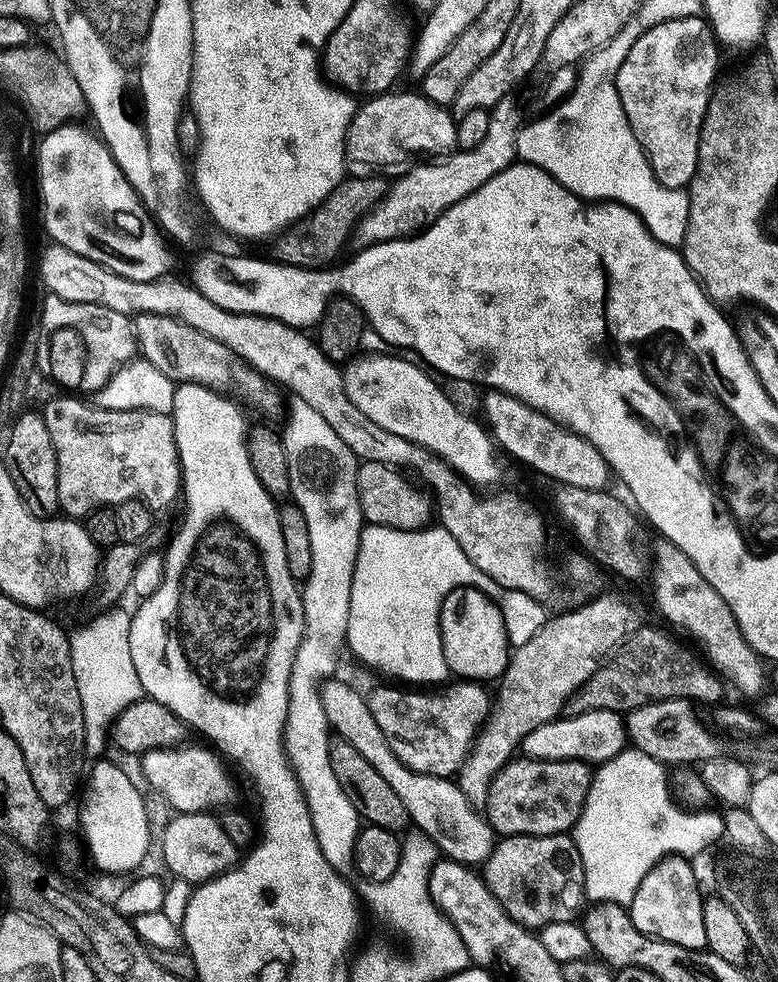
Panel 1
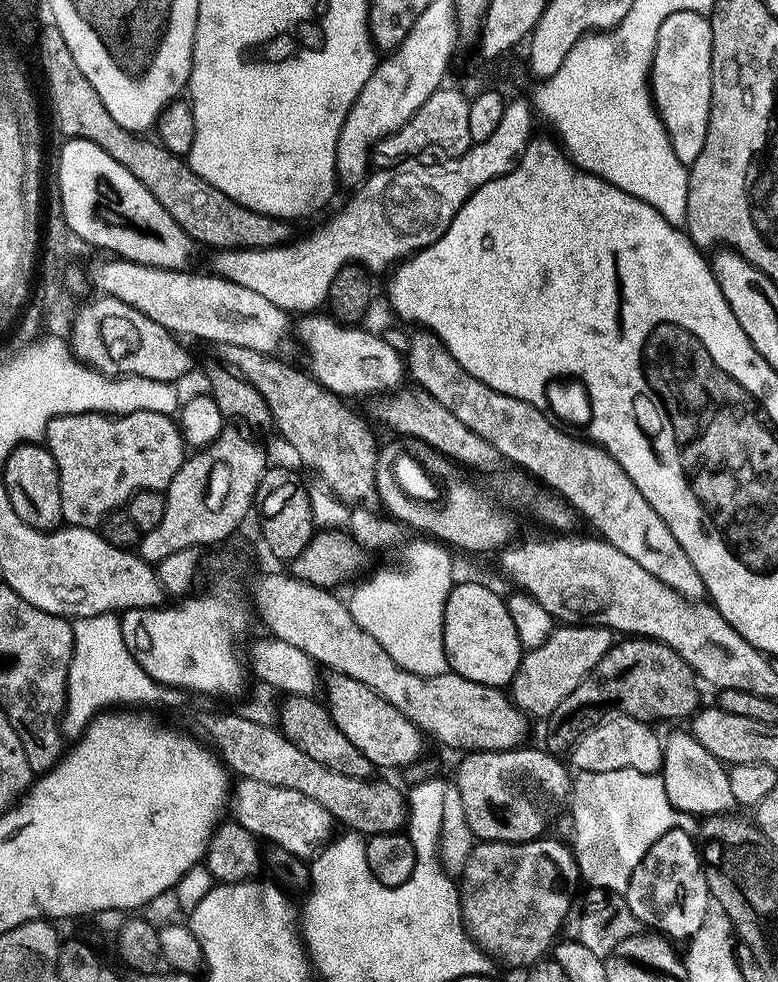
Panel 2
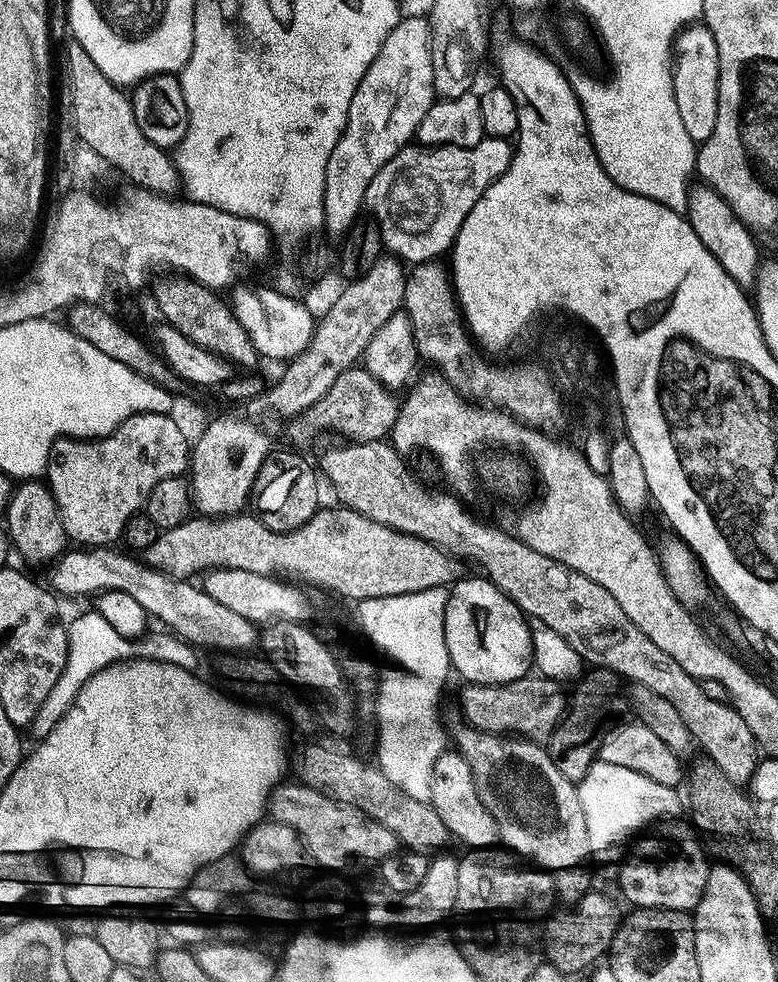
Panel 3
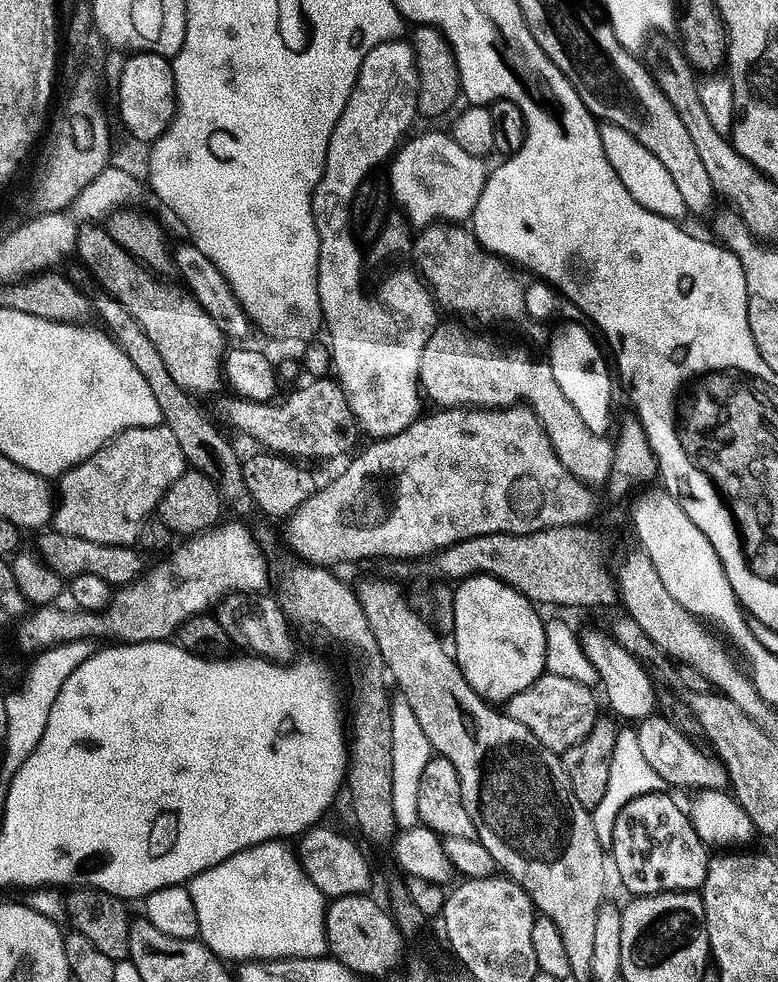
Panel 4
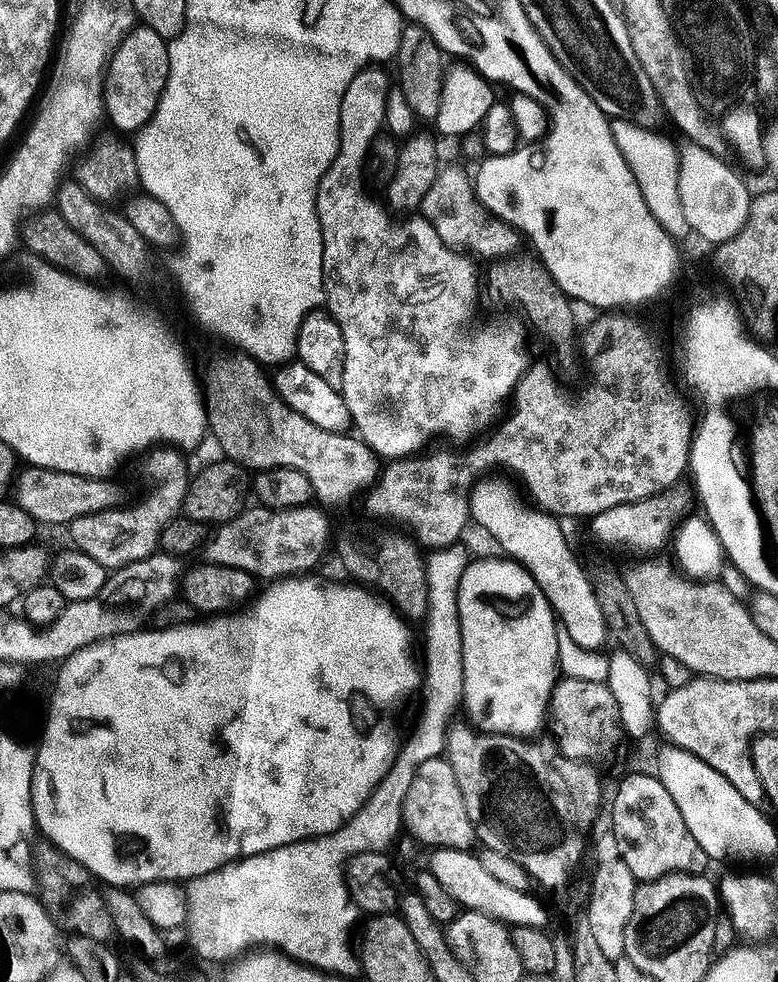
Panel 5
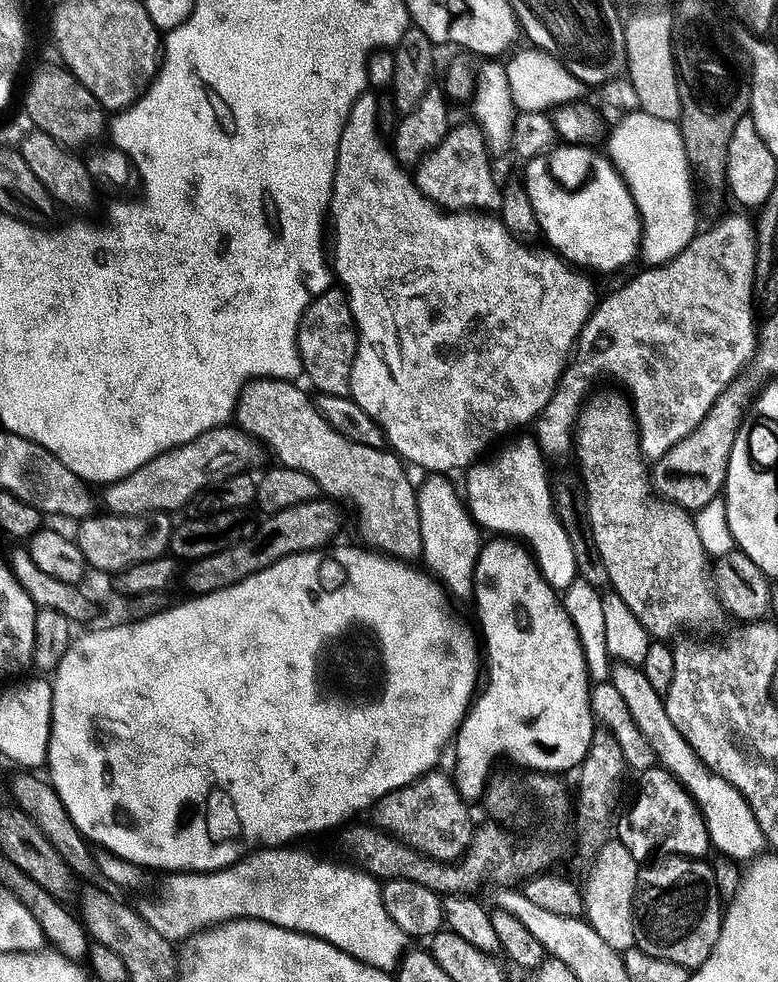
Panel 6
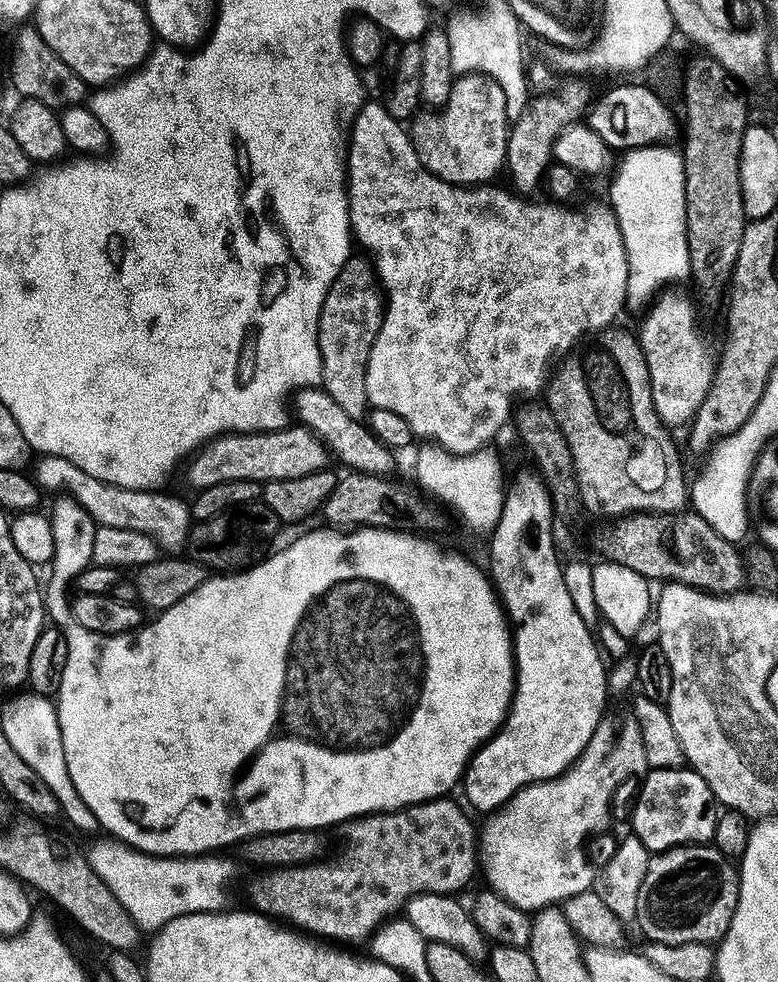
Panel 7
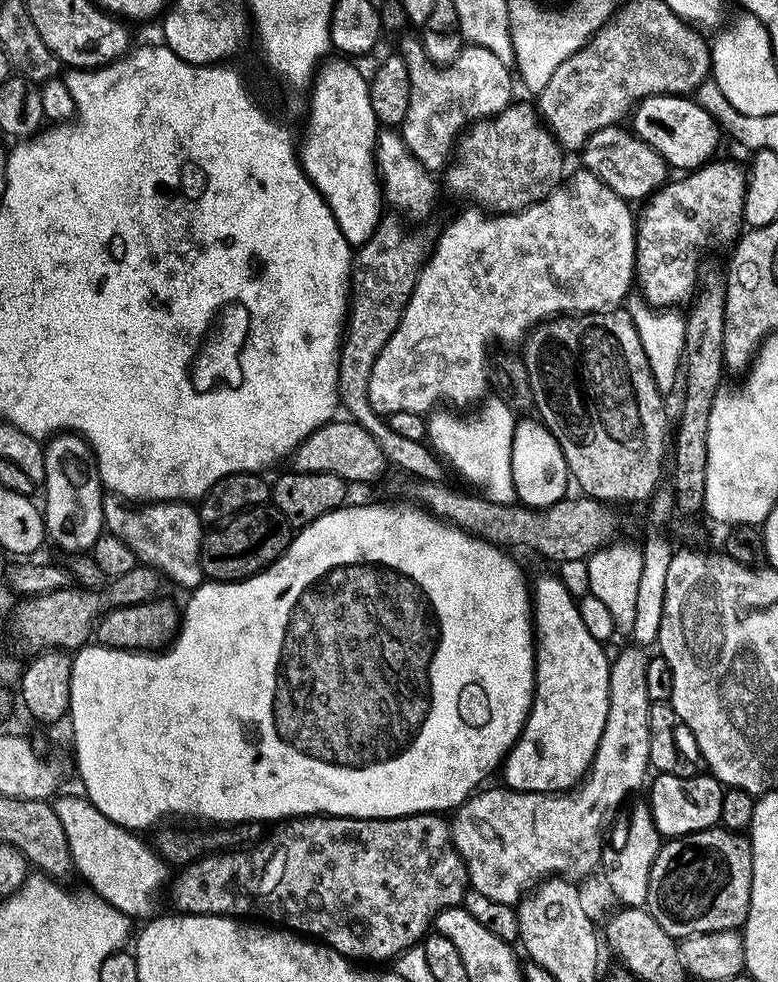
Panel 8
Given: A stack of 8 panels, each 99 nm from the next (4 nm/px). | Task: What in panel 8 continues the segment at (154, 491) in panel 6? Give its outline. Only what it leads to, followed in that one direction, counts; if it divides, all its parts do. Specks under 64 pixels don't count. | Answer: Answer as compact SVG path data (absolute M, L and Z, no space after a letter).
M351 422L340 423L327 424L304 440L294 453L295 471L306 474L334 474L347 480L352 486L372 484L380 479L383 481L390 465L386 454L382 454L382 446L378 446L378 442L374 442L374 438L362 426Z

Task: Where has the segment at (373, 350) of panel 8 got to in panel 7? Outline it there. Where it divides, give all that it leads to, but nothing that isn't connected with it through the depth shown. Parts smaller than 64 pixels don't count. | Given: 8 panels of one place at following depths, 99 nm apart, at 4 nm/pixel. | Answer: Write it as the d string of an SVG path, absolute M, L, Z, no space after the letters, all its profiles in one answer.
M353 258L346 262L342 274L338 274L334 286L330 286L330 294L326 294L326 302L322 306L322 314L320 315L320 349L322 350L322 374L324 375L322 381L323 391L328 392L330 398L334 398L334 402L338 402L338 406L342 406L342 410L346 410L346 414L350 414L350 418L359 421L363 421L370 412L368 391L366 390L366 374L368 373L368 367L370 366L370 354L374 350L374 342L378 342L378 334L384 325L384 309L386 307L386 297L376 279L376 269L367 259L364 260Z

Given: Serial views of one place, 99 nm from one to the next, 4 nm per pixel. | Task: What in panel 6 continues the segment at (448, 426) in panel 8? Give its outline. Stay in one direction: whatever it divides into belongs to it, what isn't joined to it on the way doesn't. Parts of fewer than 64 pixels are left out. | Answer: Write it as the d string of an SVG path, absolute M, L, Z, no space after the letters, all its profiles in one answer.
M432 474L418 488L420 517L422 518L423 563L427 571L435 576L453 597L471 597L476 579L476 563L482 547L482 529L469 512L465 497L451 484L444 474Z

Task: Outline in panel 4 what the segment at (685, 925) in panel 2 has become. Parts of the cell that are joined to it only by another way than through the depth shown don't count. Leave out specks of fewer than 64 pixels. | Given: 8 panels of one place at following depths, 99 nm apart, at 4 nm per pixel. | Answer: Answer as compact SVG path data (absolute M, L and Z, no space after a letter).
M654 792L634 798L618 814L610 860L616 863L616 872L629 897L657 896L663 892L700 892L706 882L710 848L695 832L691 815L685 809L683 812L669 796L663 792Z

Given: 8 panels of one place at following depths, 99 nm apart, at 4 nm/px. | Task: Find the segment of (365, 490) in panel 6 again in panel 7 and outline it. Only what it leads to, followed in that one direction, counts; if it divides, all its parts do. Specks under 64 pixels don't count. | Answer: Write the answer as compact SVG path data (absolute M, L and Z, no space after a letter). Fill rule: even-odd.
M319 387L305 388L295 395L296 412L300 415L299 423L311 431L323 443L328 445L331 455L345 464L353 473L391 477L396 468L393 451L381 443L361 421L350 418L330 394ZM394 456L394 457L392 457Z

